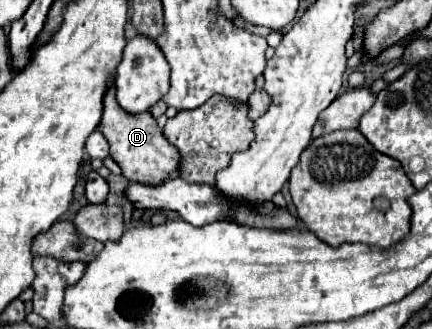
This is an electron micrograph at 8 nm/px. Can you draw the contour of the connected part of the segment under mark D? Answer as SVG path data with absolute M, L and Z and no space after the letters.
M111 83L105 99L103 99L103 117L97 127L111 147L111 157L121 167L123 175L133 183L145 183L145 185L159 185L167 179L171 171L179 167L179 151L165 139L163 131L157 127L157 121L149 111L145 113L127 113L121 109L115 101L115 85Z

